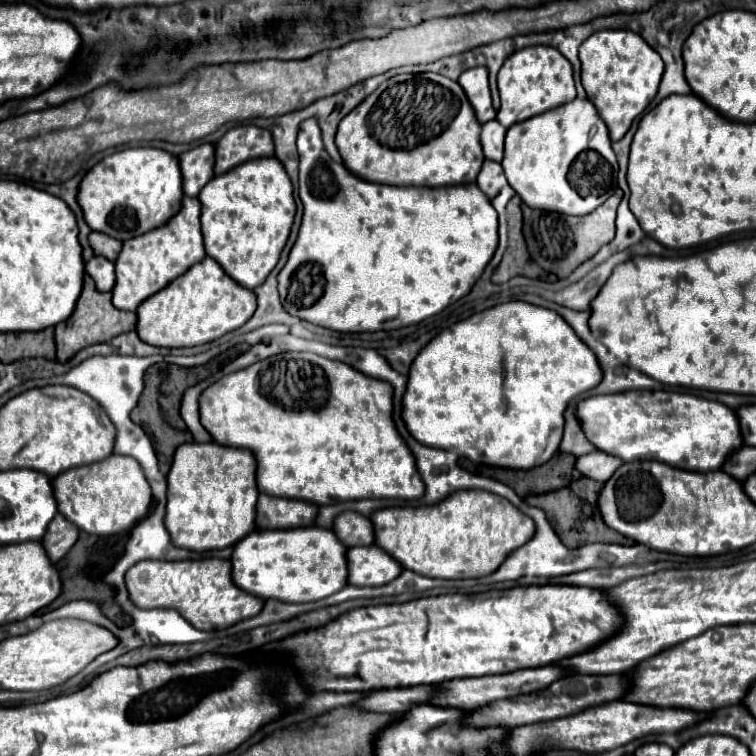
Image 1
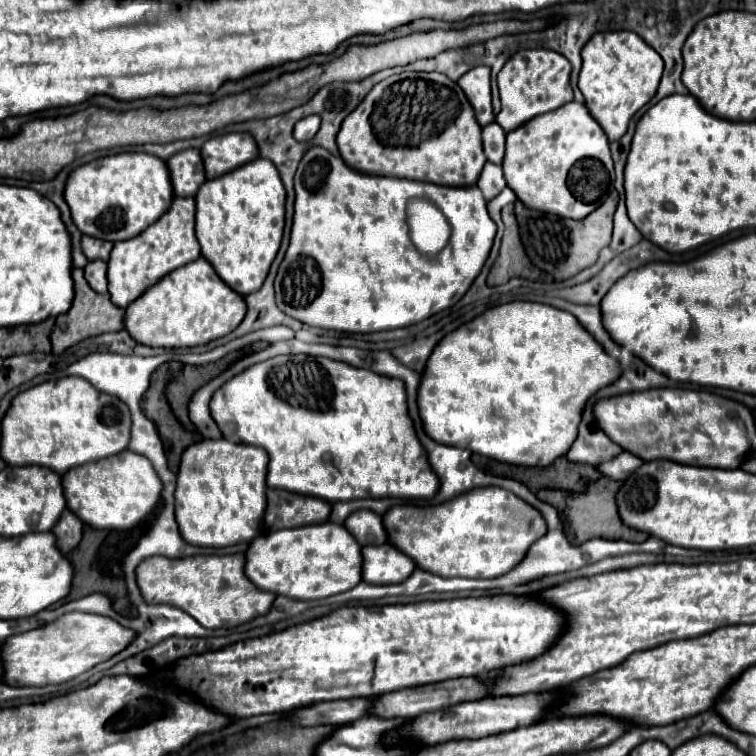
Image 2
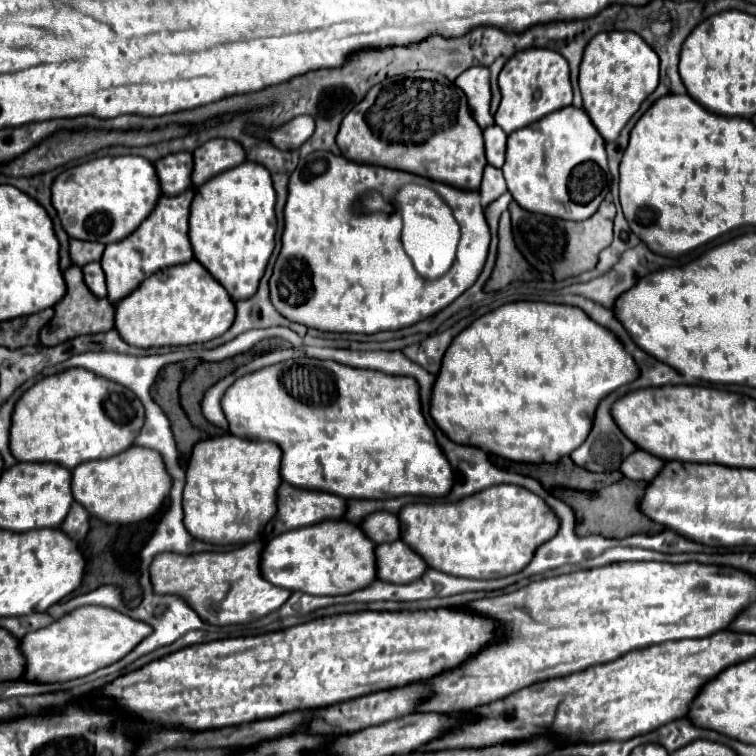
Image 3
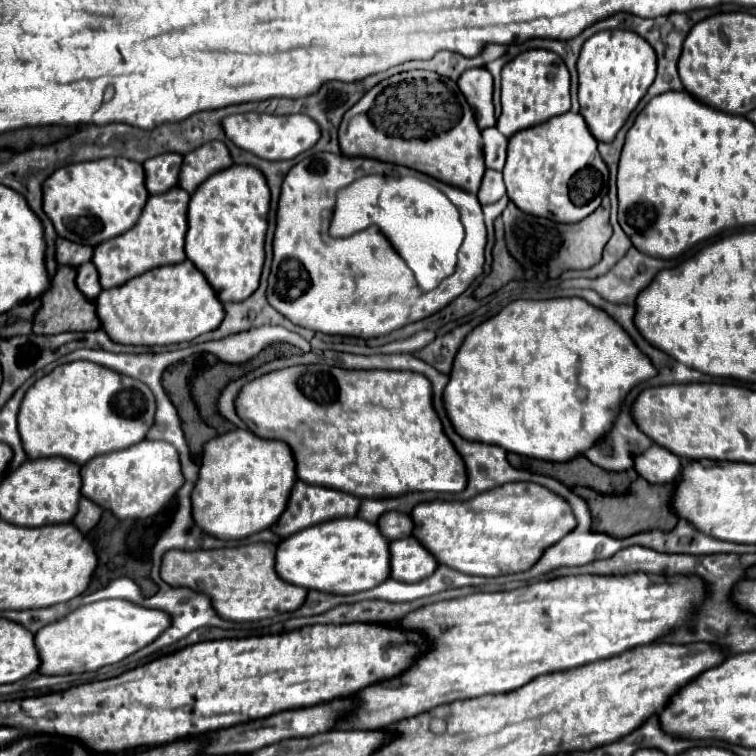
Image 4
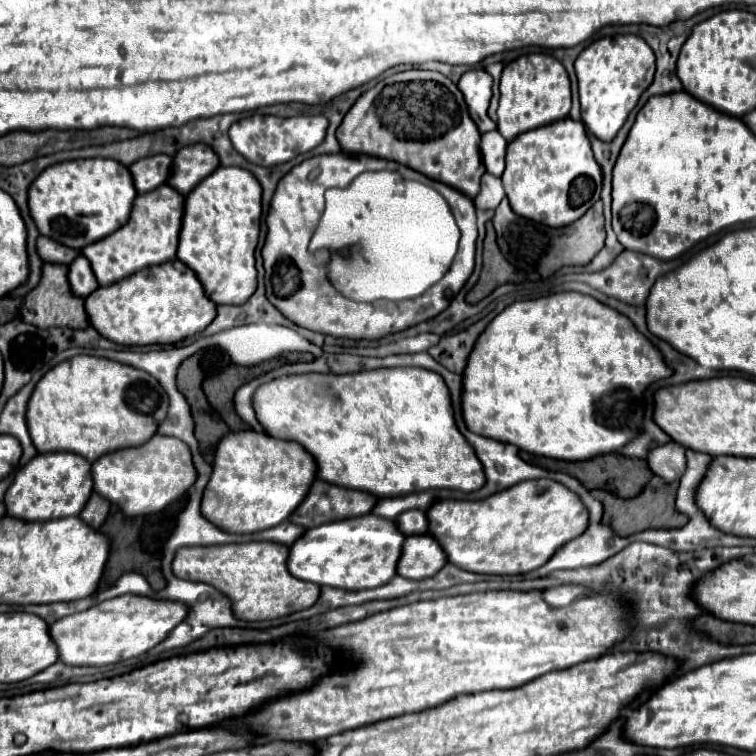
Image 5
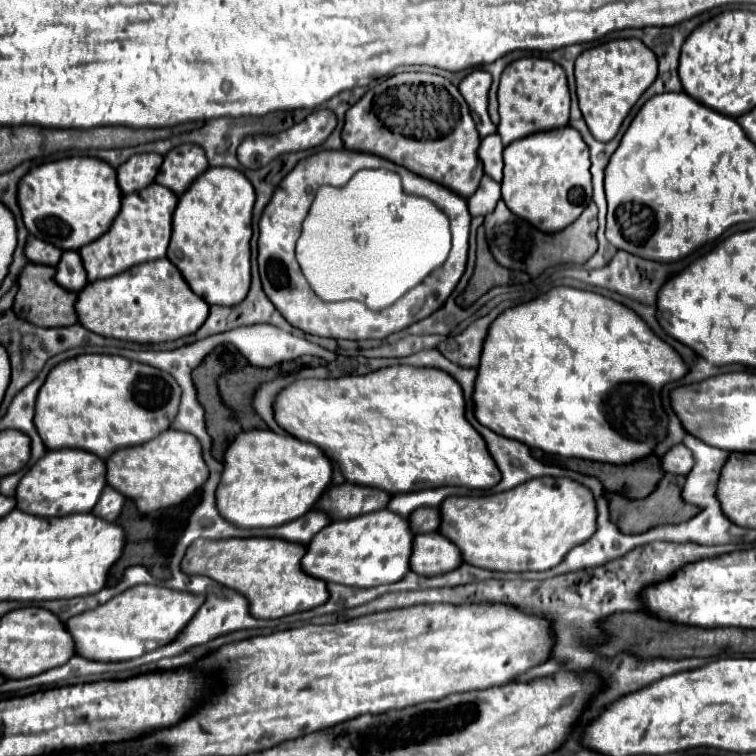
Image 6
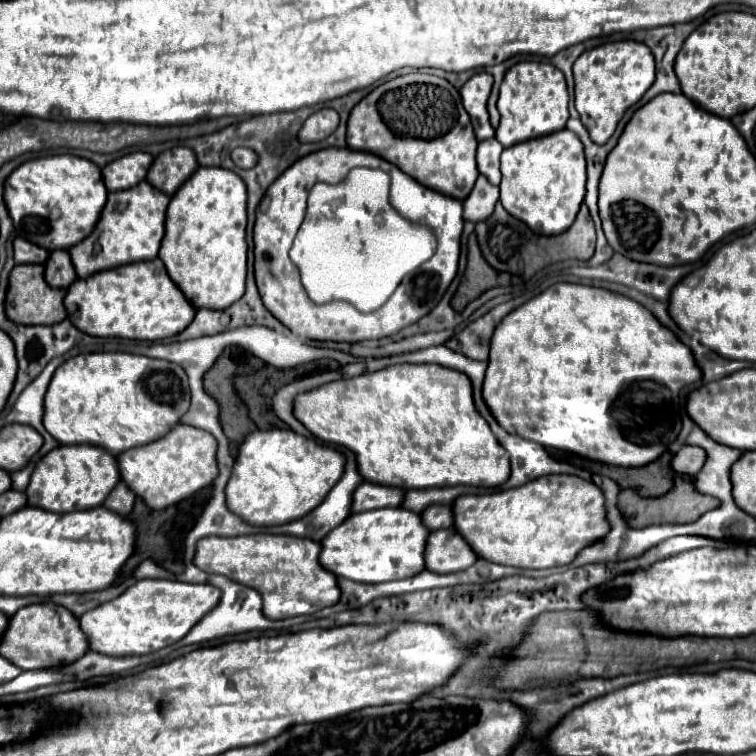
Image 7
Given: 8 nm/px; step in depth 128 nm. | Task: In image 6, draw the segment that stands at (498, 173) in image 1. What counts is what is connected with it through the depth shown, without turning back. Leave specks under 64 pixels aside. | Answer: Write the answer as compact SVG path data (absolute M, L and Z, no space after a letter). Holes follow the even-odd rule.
M484 176L478 190L468 198L470 216L486 216L488 212L494 212L498 200L500 200L500 184L494 182L490 176Z

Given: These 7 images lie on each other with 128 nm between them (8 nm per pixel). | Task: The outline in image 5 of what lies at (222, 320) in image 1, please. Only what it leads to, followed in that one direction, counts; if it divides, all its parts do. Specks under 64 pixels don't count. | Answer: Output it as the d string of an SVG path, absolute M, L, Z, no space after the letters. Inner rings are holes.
M172 260L144 268L116 284L96 288L86 298L86 314L90 326L116 344L176 344L202 332L216 318L216 304L206 298L194 272L180 260Z

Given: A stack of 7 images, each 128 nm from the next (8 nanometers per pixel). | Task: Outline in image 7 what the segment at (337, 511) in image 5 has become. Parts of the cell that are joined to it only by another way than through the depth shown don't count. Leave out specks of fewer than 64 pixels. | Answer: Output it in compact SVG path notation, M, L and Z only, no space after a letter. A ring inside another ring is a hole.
M362 482L354 492L352 512L364 512L368 508L388 508L388 506L402 506L404 488L388 488L372 482Z

